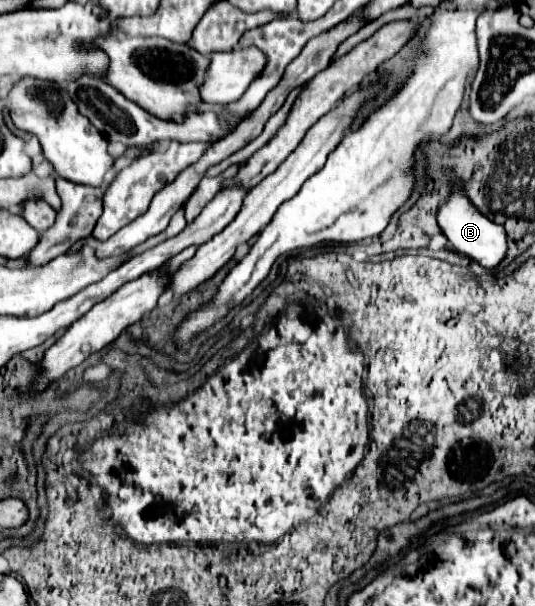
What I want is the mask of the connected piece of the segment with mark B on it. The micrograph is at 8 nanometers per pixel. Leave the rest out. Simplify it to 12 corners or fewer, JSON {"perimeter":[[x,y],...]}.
{"perimeter":[[457,177],[437,225],[465,257],[495,269],[505,229],[471,203]]}

